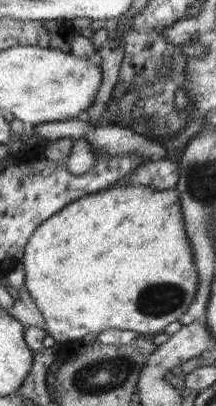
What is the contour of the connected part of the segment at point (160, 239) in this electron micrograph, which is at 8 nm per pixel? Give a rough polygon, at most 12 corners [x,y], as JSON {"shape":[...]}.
{"shape":[[180,193],[44,221],[19,270],[56,343],[164,333],[199,284]]}

